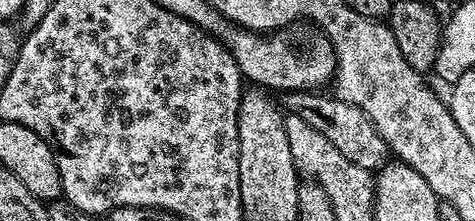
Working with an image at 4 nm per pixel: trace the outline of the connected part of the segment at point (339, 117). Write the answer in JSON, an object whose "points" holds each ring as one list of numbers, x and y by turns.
{"points":[[294,90,286,96,288,97,286,110,292,116,306,120,321,135,330,139,331,143,335,143,335,147,357,167,363,167,364,170,373,173,388,164,391,157,389,145,379,135,378,129,374,127,366,113,357,105,347,104,336,96,319,94,315,91]]}

